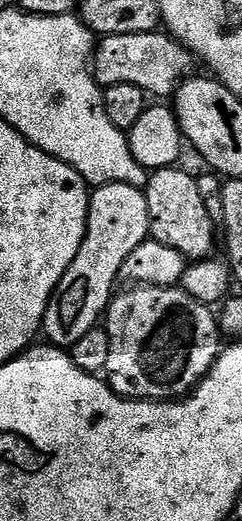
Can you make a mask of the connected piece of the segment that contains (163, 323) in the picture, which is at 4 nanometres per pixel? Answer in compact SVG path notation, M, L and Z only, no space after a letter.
M177 286L125 289L129 290L122 294L120 291L112 299L103 318L103 329L111 340L111 356L107 356L103 371L109 387L121 398L135 398L143 402L171 402L192 394L219 357L221 330L217 327L216 316L212 314L214 311Z

